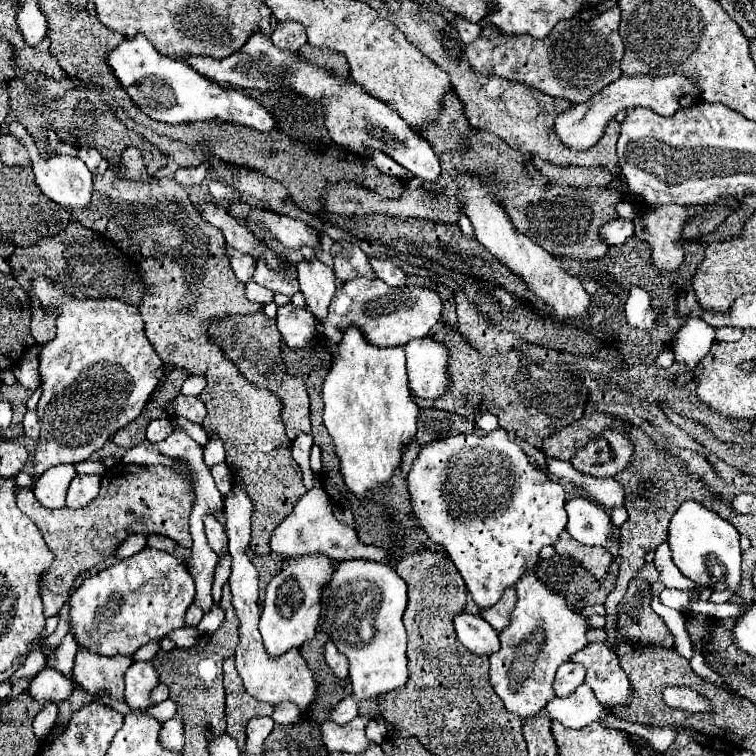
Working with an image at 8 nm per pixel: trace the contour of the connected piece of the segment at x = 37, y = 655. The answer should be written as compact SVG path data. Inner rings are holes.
M41 649L33 651L28 655L23 666L11 676L11 683L24 677L36 675L45 667L45 661L46 659L43 658L43 651Z

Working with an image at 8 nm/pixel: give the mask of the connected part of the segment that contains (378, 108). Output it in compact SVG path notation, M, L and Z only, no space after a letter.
M253 33L253 37L247 39L247 43L235 51L233 55L225 59L209 59L209 57L185 57L197 73L209 77L215 83L229 83L239 89L259 89L259 91L275 91L289 87L301 97L307 97L309 101L315 101L325 107L325 127L329 137L349 151L361 151L363 147L381 149L385 155L389 155L393 161L409 169L415 177L423 181L435 181L441 174L439 158L431 149L429 141L415 135L409 127L405 127L405 121L393 113L385 103L377 103L375 97L371 97L359 83L351 79L341 79L327 69L299 57L297 51L285 51L277 49L271 43L271 37L263 33Z

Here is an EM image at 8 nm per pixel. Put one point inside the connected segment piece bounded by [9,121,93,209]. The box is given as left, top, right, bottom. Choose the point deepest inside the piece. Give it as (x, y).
(66, 180)

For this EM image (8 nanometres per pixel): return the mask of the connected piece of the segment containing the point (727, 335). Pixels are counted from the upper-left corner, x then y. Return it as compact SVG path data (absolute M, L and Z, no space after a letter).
M721 327L717 329L717 341L737 341L741 333L743 329L737 329L737 327Z

